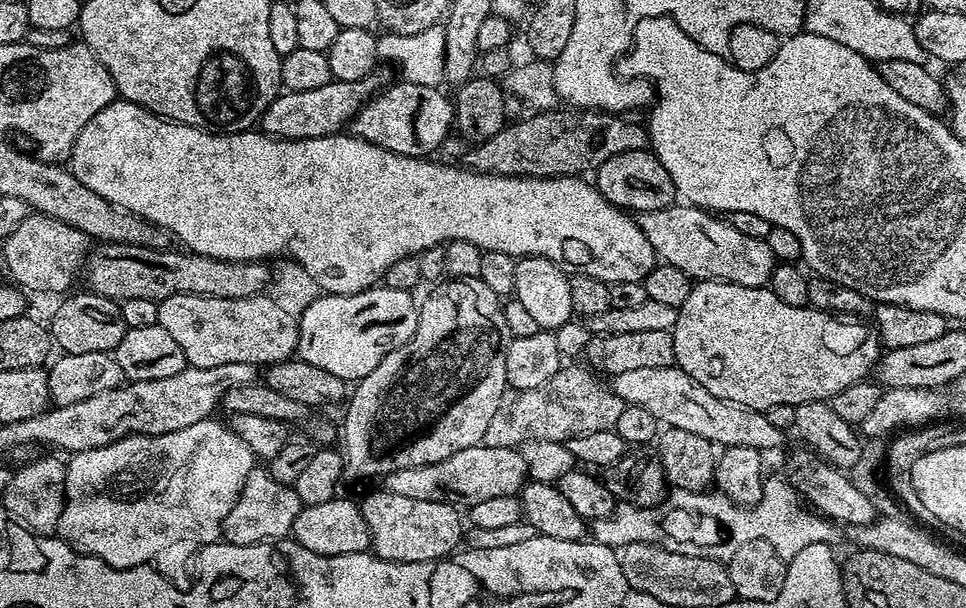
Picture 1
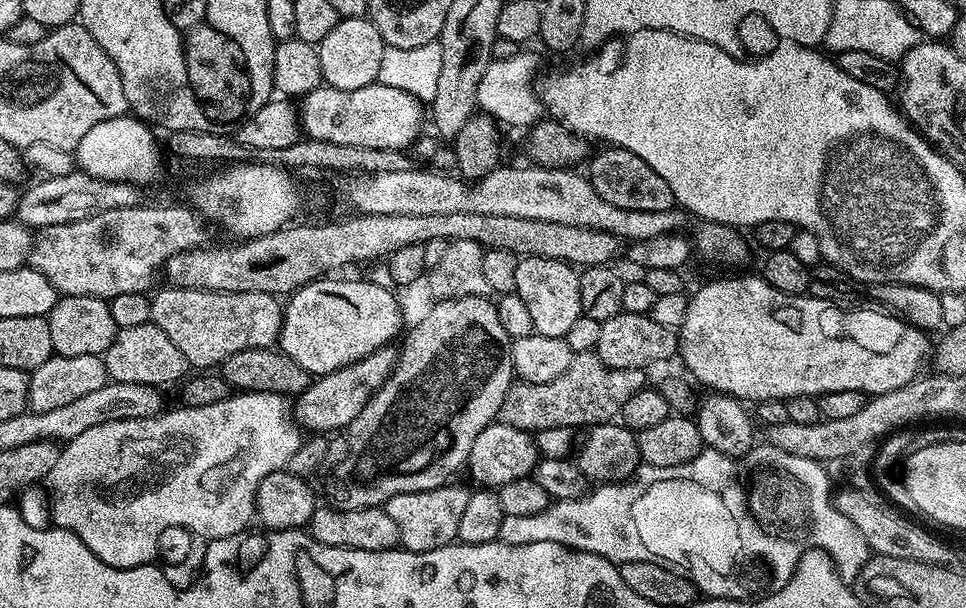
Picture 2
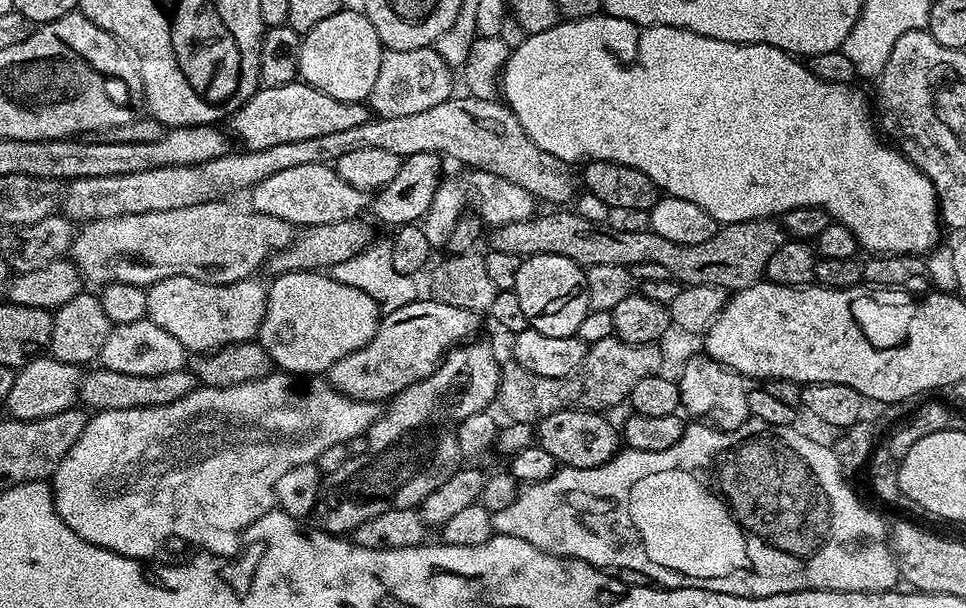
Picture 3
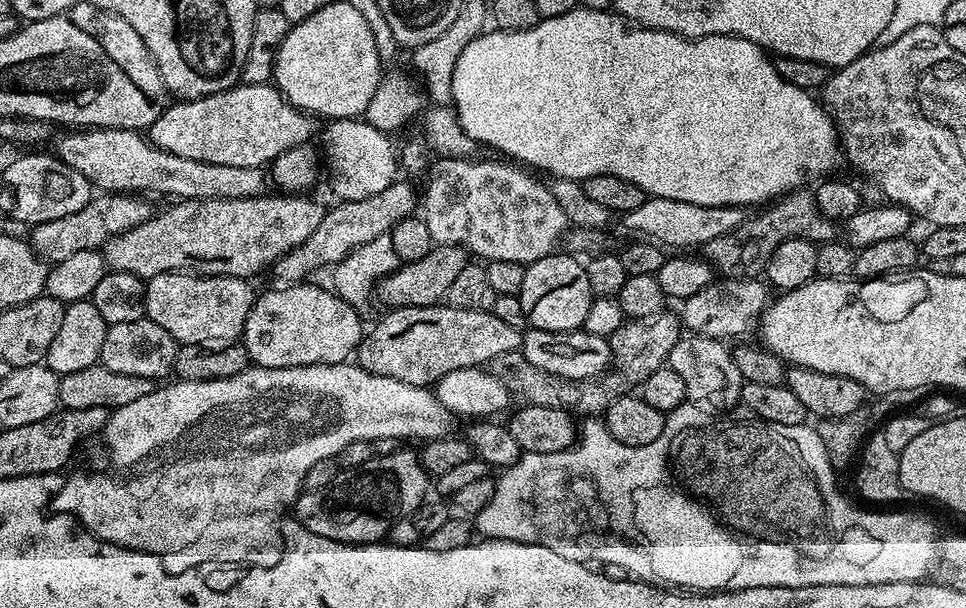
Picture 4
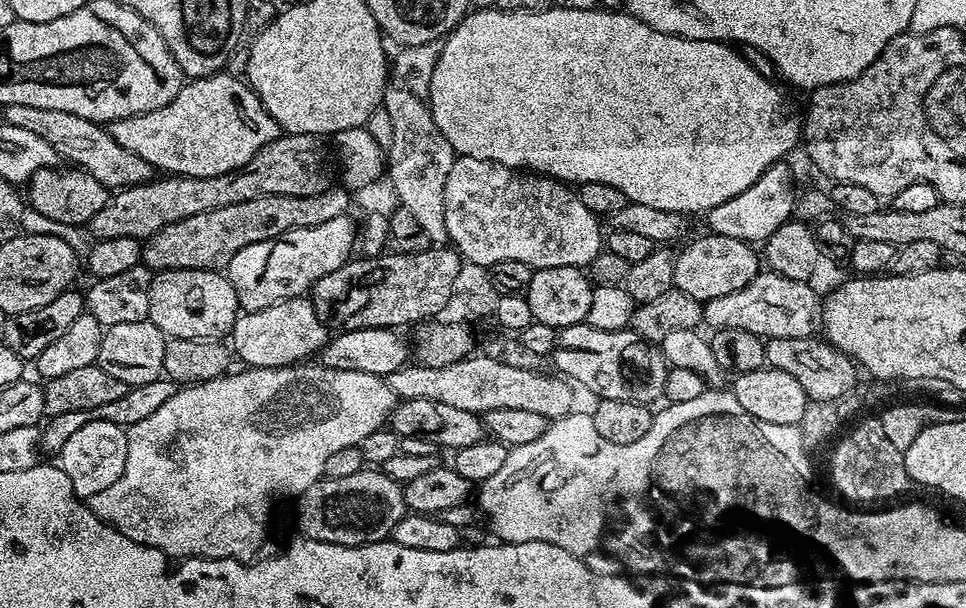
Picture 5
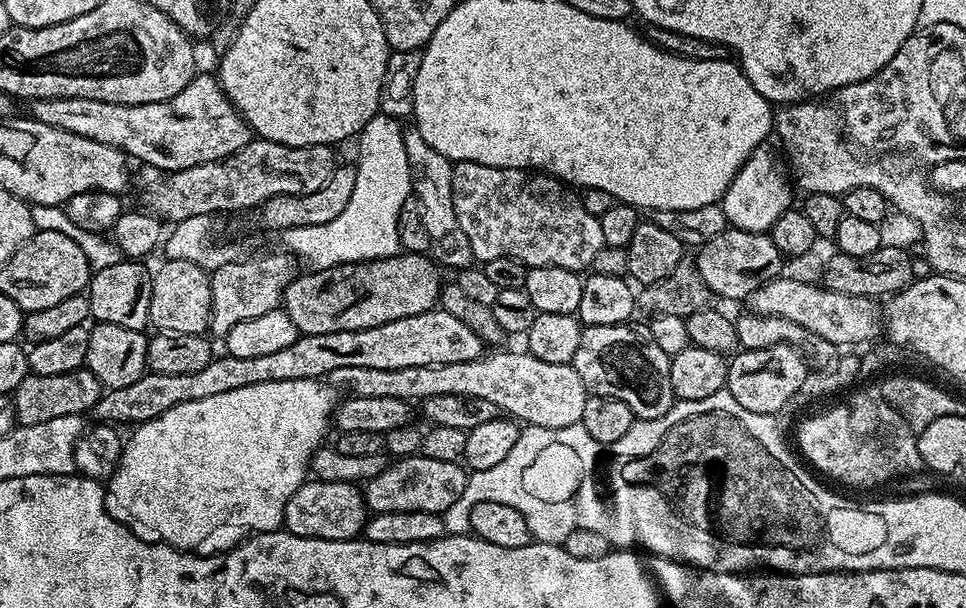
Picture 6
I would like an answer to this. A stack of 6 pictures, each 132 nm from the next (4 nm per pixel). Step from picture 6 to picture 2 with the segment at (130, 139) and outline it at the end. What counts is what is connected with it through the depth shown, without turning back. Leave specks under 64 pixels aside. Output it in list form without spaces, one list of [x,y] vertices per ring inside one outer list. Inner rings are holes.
[[[382,83],[362,86],[362,90],[338,90],[321,86],[310,90],[298,104],[298,121],[303,135],[310,140],[338,142],[338,146],[370,146],[370,150],[408,150],[421,135],[420,123],[426,120],[425,105],[412,94]]]

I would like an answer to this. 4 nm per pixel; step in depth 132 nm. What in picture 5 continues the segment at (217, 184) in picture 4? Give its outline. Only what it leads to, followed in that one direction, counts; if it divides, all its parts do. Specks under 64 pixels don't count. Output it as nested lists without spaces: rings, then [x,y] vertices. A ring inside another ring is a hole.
[[[3,105],[3,123],[18,126],[19,129],[30,130],[52,146],[61,161],[89,172],[102,186],[109,190],[129,188],[135,184],[146,184],[153,179],[154,170],[138,154],[130,154],[123,146],[118,146],[107,127],[96,124],[86,118],[78,118],[78,114],[66,114],[66,110],[38,110],[38,106]]]

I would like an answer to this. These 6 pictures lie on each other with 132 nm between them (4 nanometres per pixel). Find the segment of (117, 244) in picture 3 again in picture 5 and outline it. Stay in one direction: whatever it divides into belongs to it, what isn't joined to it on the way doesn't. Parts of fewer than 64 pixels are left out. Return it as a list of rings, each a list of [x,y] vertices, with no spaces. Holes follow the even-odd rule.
[[[333,186],[322,190],[322,194],[313,196],[263,196],[250,202],[238,202],[234,206],[222,206],[218,210],[206,210],[202,214],[194,214],[194,218],[182,218],[182,222],[174,222],[170,226],[162,226],[149,236],[142,244],[142,263],[145,268],[153,270],[171,270],[173,268],[207,268],[223,269],[242,250],[242,246],[250,246],[250,242],[262,242],[266,238],[274,238],[291,228],[302,226],[322,226],[322,222],[330,222],[330,218],[345,215],[348,209],[350,192],[343,186]]]

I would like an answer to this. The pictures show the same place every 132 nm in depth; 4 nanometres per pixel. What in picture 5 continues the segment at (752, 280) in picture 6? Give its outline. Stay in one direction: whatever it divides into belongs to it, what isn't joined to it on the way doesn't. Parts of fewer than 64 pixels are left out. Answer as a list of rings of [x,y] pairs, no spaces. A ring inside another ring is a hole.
[[[713,232],[703,235],[697,240],[689,239],[683,245],[685,248],[675,253],[672,286],[682,290],[682,294],[690,294],[690,298],[698,298],[702,302],[722,298],[733,290],[742,290],[742,286],[749,284],[762,271],[761,253],[753,245]]]

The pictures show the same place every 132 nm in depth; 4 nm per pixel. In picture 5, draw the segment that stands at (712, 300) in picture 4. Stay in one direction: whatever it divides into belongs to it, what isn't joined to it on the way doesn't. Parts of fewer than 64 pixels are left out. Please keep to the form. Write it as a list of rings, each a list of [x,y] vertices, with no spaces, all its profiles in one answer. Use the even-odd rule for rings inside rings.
[[[762,270],[749,284],[742,286],[742,290],[733,290],[722,298],[703,301],[703,323],[709,324],[712,330],[750,330],[750,334],[764,340],[813,335],[822,316],[822,300],[819,295],[816,297],[812,286],[807,280],[782,278],[782,274]]]

